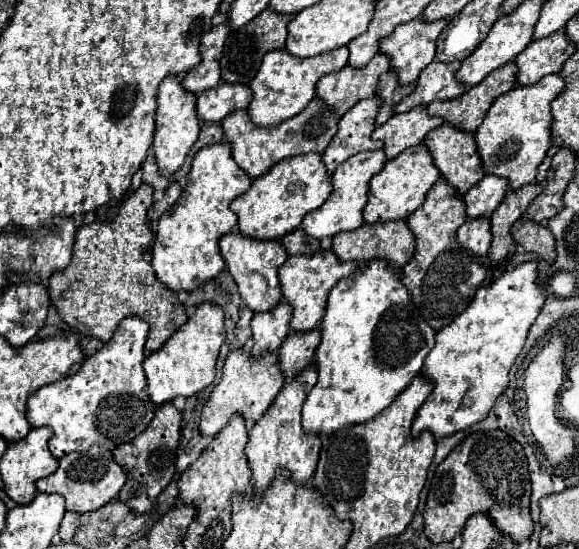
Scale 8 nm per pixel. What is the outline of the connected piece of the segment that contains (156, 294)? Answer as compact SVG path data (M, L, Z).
M142 183L140 189L134 191L134 193L130 193L116 209L108 209L108 211L104 213L104 207L102 207L102 211L96 211L96 217L90 219L90 221L86 221L86 223L76 231L76 243L74 243L74 251L72 251L72 261L70 261L70 265L68 265L62 273L54 273L54 275L50 277L48 291L50 291L50 301L52 301L52 305L56 307L58 315L62 317L62 321L66 321L66 323L68 323L74 331L78 331L80 335L96 337L96 339L108 343L108 339L114 335L114 331L116 331L116 327L118 327L118 323L120 323L122 319L126 319L126 317L140 317L140 319L144 319L144 321L150 325L146 349L148 349L148 351L158 351L158 349L186 323L188 317L186 317L184 305L178 301L176 293L168 291L166 287L162 287L162 283L158 283L158 279L156 279L156 275L154 275L154 269L152 269L152 243L154 243L154 233L152 233L152 229L150 229L150 225L148 225L148 217L146 217L146 215L148 215L148 209L152 207L152 193L154 193L154 189L152 189L150 185L146 185L146 183Z

